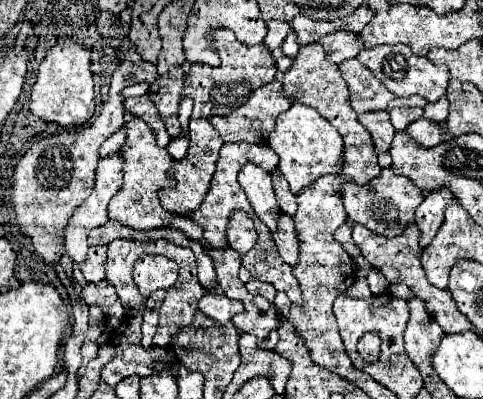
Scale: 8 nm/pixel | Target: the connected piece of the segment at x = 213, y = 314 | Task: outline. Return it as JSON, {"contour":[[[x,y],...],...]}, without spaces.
{"contour":[[[205,294],[197,306],[207,318],[217,324],[227,324],[235,314],[243,312],[243,304],[227,298],[225,294]]]}

